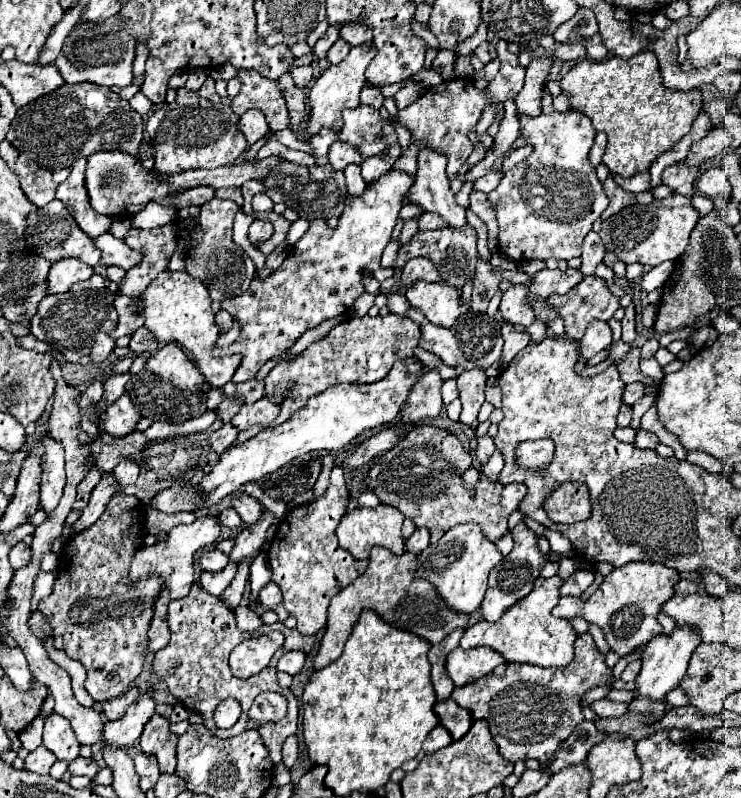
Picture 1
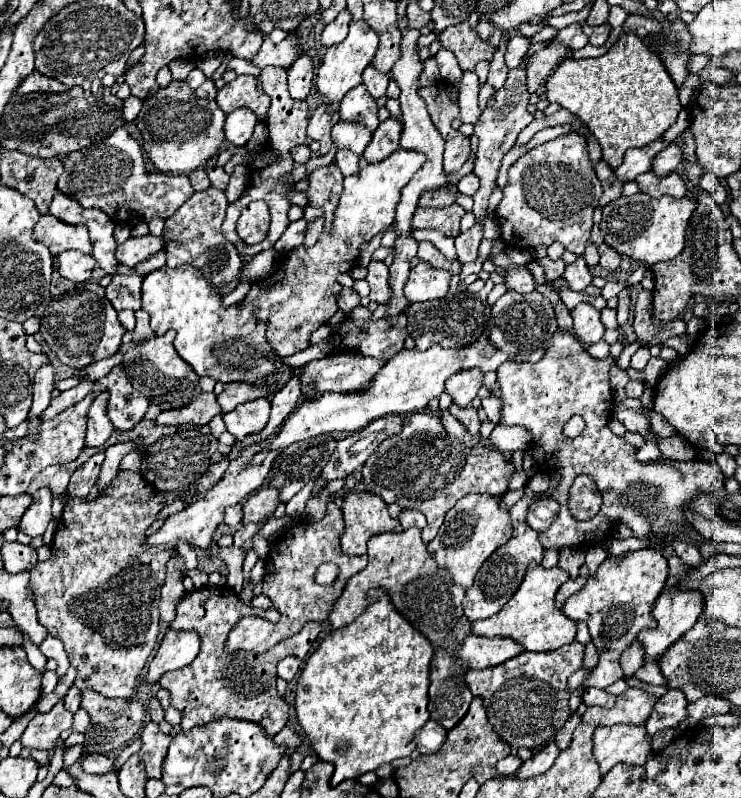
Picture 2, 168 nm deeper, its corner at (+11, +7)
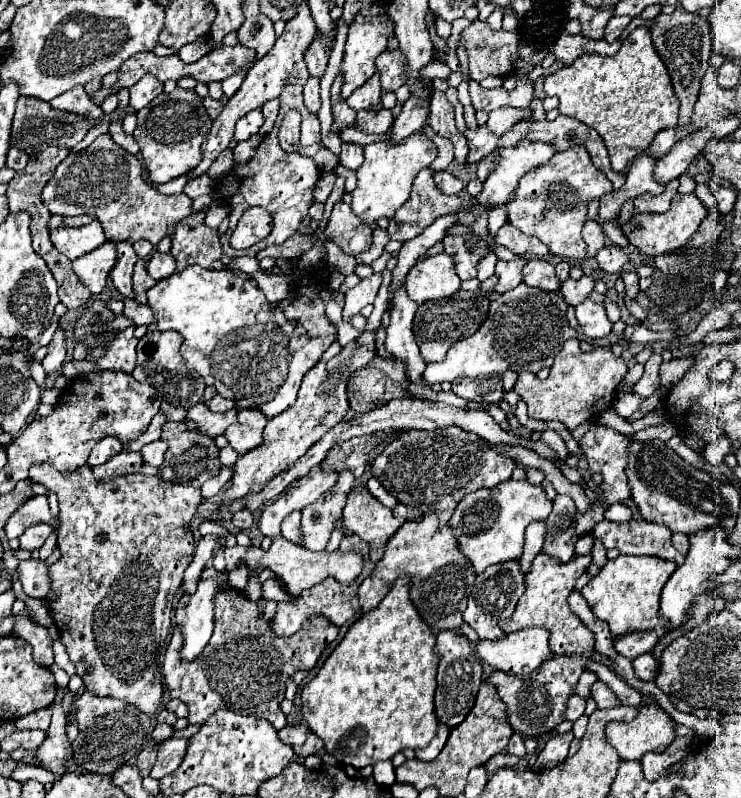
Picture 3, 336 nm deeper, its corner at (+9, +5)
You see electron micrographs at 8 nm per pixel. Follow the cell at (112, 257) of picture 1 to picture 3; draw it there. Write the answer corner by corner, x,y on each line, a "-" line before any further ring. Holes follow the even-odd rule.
153,251
145,267
147,267
149,275
155,281
159,281
159,279
163,279
163,277
167,277
167,275
171,275
175,271
173,257
169,253
161,253
161,251

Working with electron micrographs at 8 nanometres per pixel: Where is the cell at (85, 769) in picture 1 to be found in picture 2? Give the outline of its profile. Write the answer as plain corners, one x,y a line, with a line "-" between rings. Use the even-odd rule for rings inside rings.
85,755
81,759
81,765
87,773
113,773
113,771
117,771
113,765
113,759
105,757
105,755

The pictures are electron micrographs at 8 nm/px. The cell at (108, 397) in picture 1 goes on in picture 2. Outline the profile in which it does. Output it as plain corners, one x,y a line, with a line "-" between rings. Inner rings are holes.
101,393
89,409
89,427
87,427
87,447
103,447
111,433
115,431
113,423
107,417
107,393

